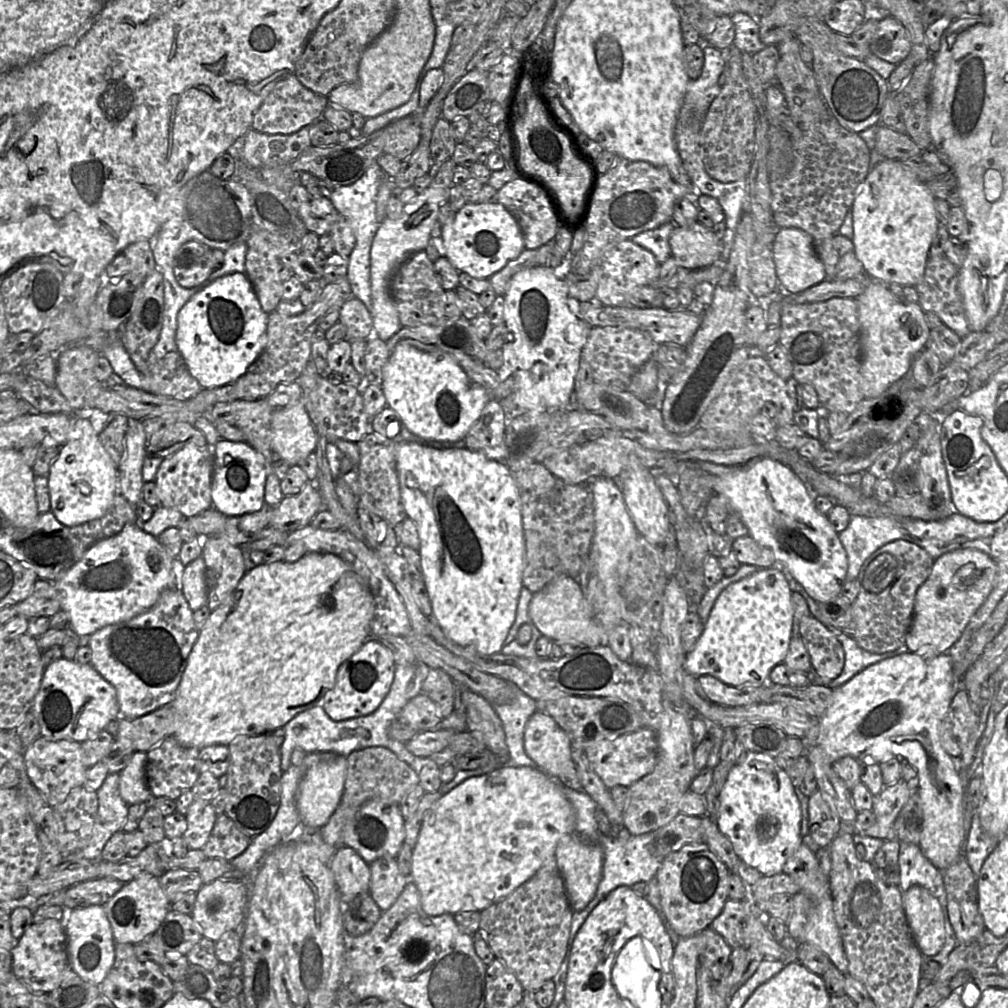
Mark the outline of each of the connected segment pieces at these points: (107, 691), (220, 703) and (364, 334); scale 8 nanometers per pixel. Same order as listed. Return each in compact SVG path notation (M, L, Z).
M60 658L45 667L31 711L40 725L42 737L79 743L94 738L108 723L120 717L117 693L91 664Z
M309 552L295 562L277 561L262 564L247 571L230 597L211 612L188 657L175 699L169 703L174 715L173 737L184 747L203 748L214 744L229 745L239 736L267 734L283 728L296 714L315 705L322 705L324 694L336 682L339 666L352 656L371 634L375 602L366 583L341 557L327 552Z
M356 297L348 299L340 308L339 320L346 327L344 340L367 339L374 333L373 318L365 304Z

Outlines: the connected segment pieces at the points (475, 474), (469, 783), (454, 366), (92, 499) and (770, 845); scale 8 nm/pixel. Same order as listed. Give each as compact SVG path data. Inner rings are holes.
M399 441L396 445L396 468L400 483L401 499L407 517L411 518L420 538L419 554L422 575L429 595L432 616L444 633L456 644L470 647L484 655L499 653L515 621L519 595L523 588L525 544L522 527L521 499L514 475L504 462L487 458L482 452L469 449L436 449L417 442Z
M504 765L487 774L466 779L454 789L442 795L428 809L423 818L418 840L413 848L410 880L416 884L419 890L422 909L430 916L438 916L445 913L454 915L465 910L482 911L506 898L520 885L529 880L544 862L555 854L560 839L570 833L575 833L575 812L558 780L537 766Z
M397 344L391 351L383 367L381 387L387 407L399 414L411 433L423 439L437 441L463 440L485 405L493 399L488 391L467 376L466 371L449 354L424 351L410 344Z
M76 417L66 442L59 450L48 475L50 511L68 527L103 517L118 492L118 467L102 446L91 421Z
M748 752L745 759L728 772L719 793L719 810L714 818L719 830L729 838L736 854L762 875L782 872L787 858L801 845L802 812L795 787L775 759Z

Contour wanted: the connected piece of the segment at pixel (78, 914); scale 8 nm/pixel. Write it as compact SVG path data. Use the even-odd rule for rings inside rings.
M90 905L71 911L66 926L70 968L83 980L100 985L115 961L115 945L111 924L104 906Z

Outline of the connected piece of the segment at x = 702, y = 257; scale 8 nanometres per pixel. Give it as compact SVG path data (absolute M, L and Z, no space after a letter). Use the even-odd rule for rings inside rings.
M698 222L686 227L675 226L669 236L669 245L678 267L687 269L718 264L723 250L722 240Z

